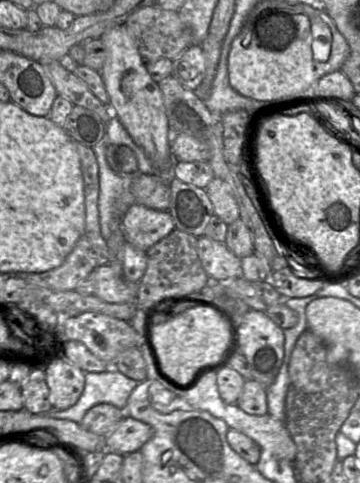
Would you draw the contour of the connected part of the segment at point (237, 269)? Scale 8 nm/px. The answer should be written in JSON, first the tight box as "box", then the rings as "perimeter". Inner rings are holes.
{"box":[198,235,243,280],"perimeter":[[[206,235],[198,237],[198,255],[211,280],[243,277],[241,258],[225,242],[218,242]]]}

